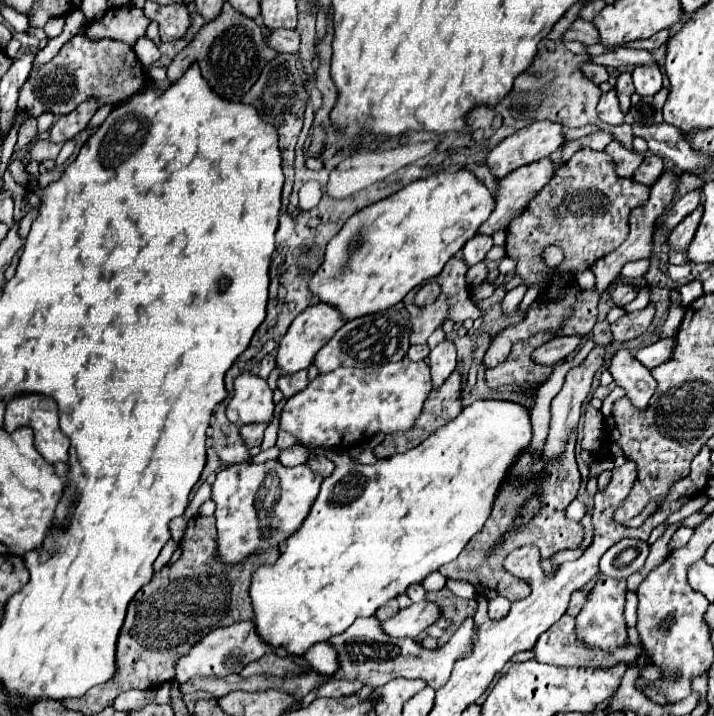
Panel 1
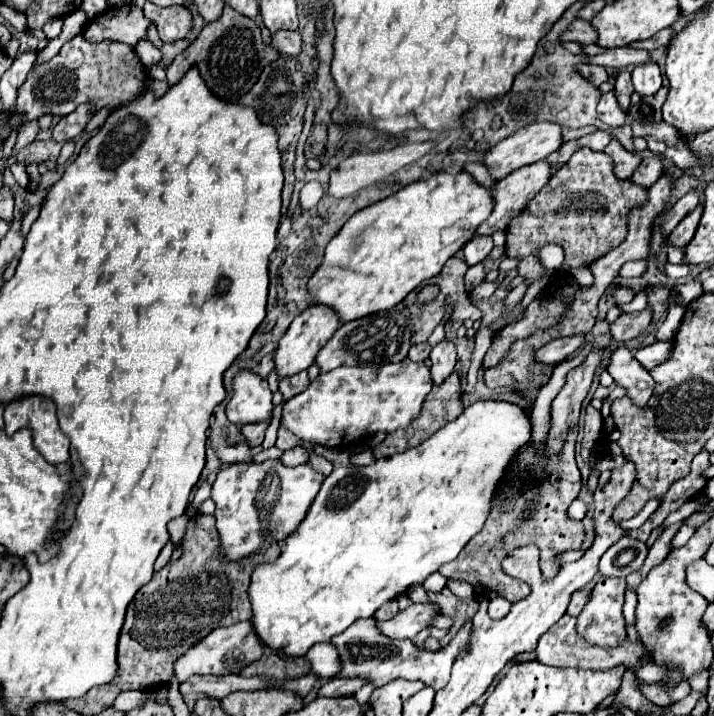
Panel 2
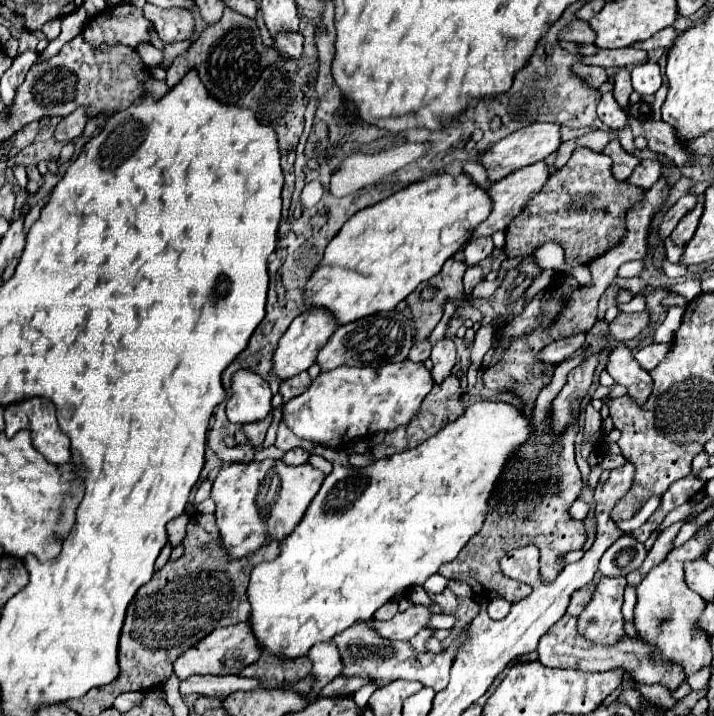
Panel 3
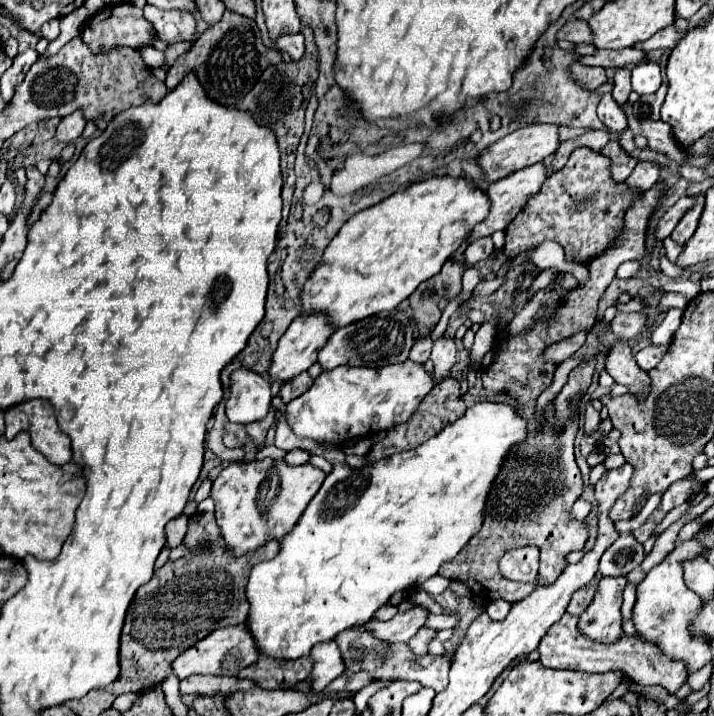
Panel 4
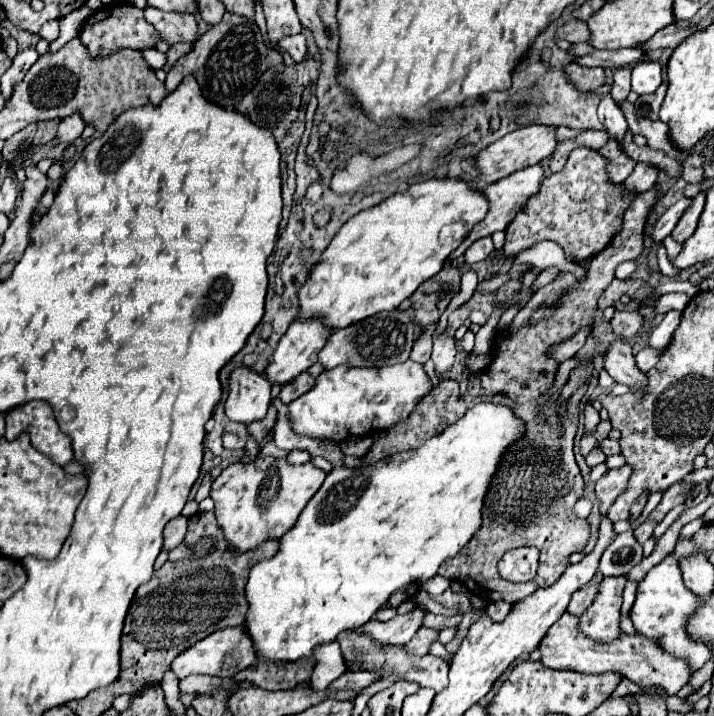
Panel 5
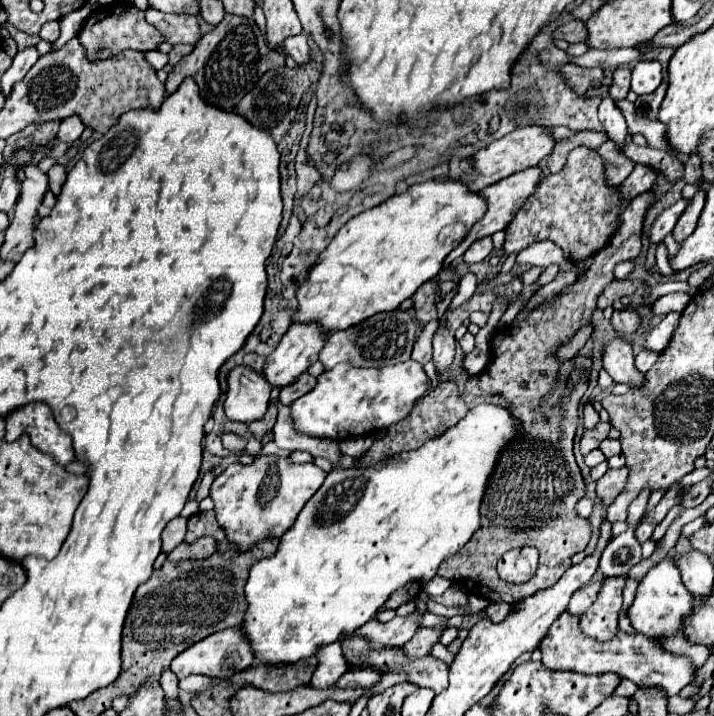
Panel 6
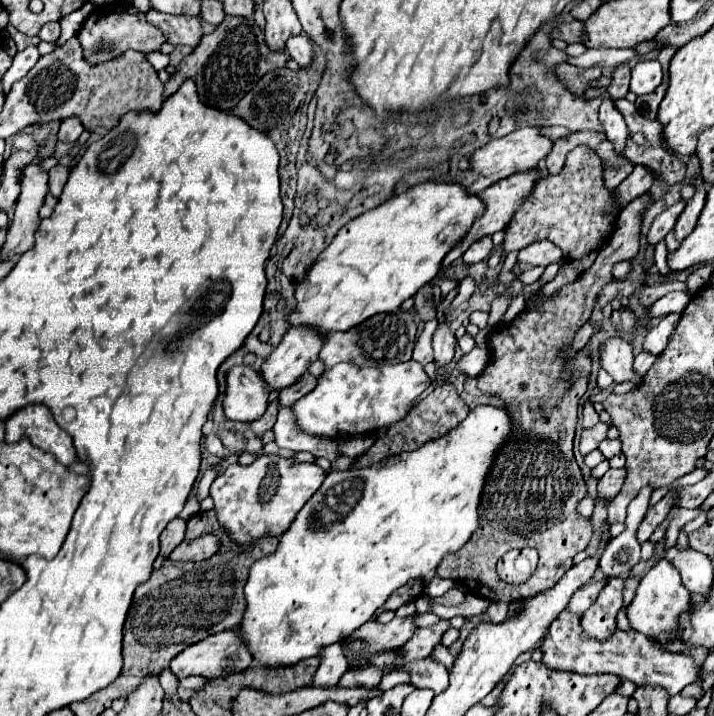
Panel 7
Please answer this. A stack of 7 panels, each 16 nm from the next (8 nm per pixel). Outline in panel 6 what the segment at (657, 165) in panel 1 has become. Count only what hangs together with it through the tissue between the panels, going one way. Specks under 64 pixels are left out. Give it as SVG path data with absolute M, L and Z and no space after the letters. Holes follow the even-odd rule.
M636 164L634 172L620 184L624 198L634 198L654 186L658 172L648 164Z

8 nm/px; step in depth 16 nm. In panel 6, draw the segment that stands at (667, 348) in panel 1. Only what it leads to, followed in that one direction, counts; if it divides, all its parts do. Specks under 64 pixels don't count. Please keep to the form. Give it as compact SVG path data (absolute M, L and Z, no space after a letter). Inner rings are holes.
M644 348L640 354L636 354L636 368L638 368L642 374L646 374L646 372L658 362L658 356L660 356L660 352L654 352L654 350Z

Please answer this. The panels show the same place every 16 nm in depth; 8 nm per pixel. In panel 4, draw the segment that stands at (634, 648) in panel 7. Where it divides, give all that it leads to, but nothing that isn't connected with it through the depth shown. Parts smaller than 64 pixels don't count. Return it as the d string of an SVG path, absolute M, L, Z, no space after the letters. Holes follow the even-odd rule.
M568 612L552 624L552 628L544 634L540 640L538 652L540 652L540 662L548 668L572 668L572 670L582 670L582 672L608 672L608 670L622 670L626 676L630 676L636 684L660 684L664 686L670 694L680 688L680 684L686 682L688 674L684 672L684 664L676 660L666 660L666 656L660 656L656 646L648 644L640 636L622 636L616 644L596 644L588 638L584 638L578 628L576 628L578 618L568 616Z

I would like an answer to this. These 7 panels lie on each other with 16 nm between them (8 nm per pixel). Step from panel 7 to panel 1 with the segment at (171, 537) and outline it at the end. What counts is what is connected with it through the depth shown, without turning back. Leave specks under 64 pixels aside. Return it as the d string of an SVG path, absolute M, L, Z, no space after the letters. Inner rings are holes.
M178 516L176 520L172 520L170 522L170 530L172 530L172 540L176 540L176 542L180 542L180 538L184 536L184 528L186 528L186 518L184 516Z

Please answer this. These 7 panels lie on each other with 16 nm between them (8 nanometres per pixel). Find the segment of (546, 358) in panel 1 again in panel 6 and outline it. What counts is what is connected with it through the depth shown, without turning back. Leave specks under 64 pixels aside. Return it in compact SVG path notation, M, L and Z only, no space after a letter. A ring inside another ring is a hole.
M584 326L584 328L580 328L580 332L576 332L576 336L572 338L572 340L568 340L566 344L562 344L562 346L558 346L556 348L556 360L570 360L570 358L574 358L576 356L576 352L586 344L586 340L590 338L590 334L592 334L592 330L594 330L594 326Z

